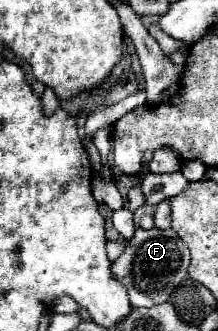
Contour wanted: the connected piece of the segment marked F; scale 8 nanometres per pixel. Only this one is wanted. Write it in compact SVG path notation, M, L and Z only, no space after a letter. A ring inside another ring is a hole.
M136 228L134 236L128 240L124 252L114 260L112 272L114 278L124 282L130 302L136 308L150 308L154 304L162 304L170 298L170 294L176 290L176 286L186 278L190 266L190 252L186 242L172 230L142 230Z

